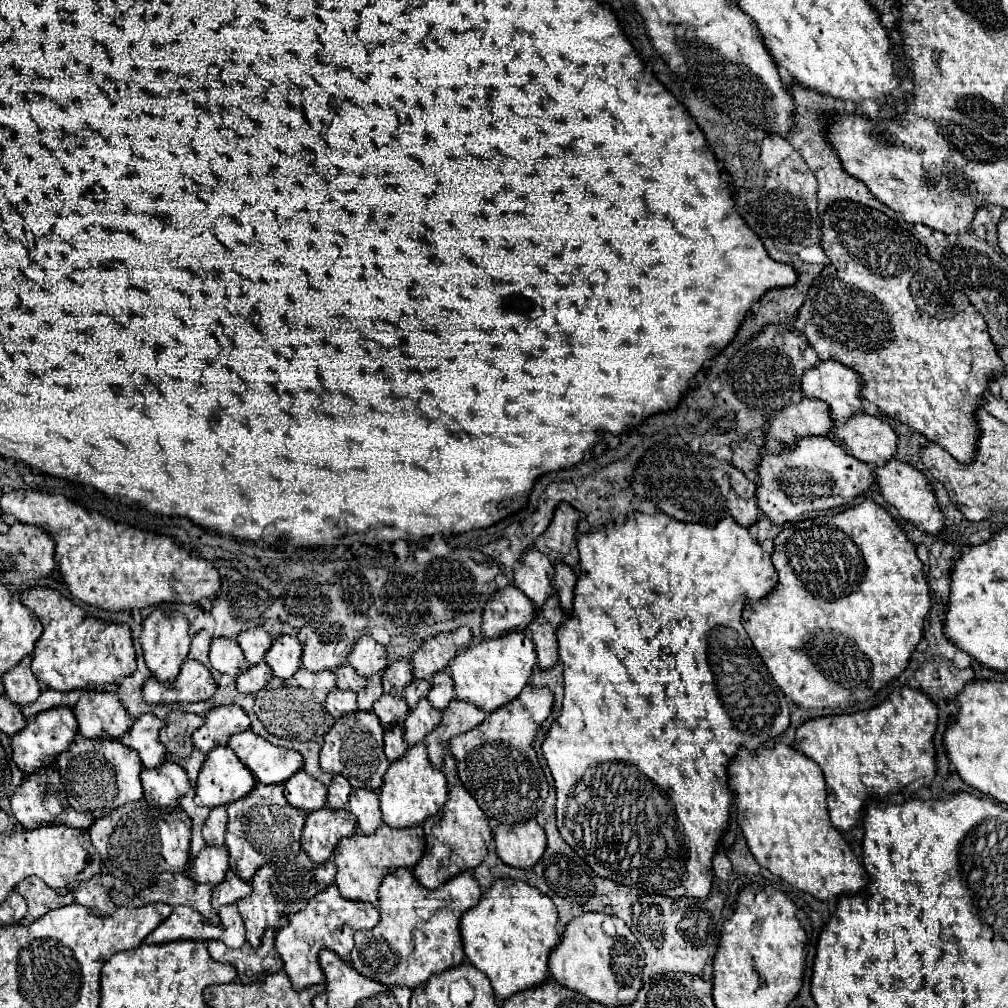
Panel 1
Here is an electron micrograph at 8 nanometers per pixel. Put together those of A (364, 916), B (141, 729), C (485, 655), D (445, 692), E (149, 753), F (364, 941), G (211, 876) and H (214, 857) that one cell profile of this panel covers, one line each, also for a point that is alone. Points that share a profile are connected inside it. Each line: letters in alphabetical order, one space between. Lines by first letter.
A
B E
C
D
F
G H

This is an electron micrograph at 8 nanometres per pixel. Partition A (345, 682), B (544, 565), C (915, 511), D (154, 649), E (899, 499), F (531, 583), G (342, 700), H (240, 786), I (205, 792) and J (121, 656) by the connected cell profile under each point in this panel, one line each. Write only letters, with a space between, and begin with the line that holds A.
A
B F
C E
D
G
H I
J

